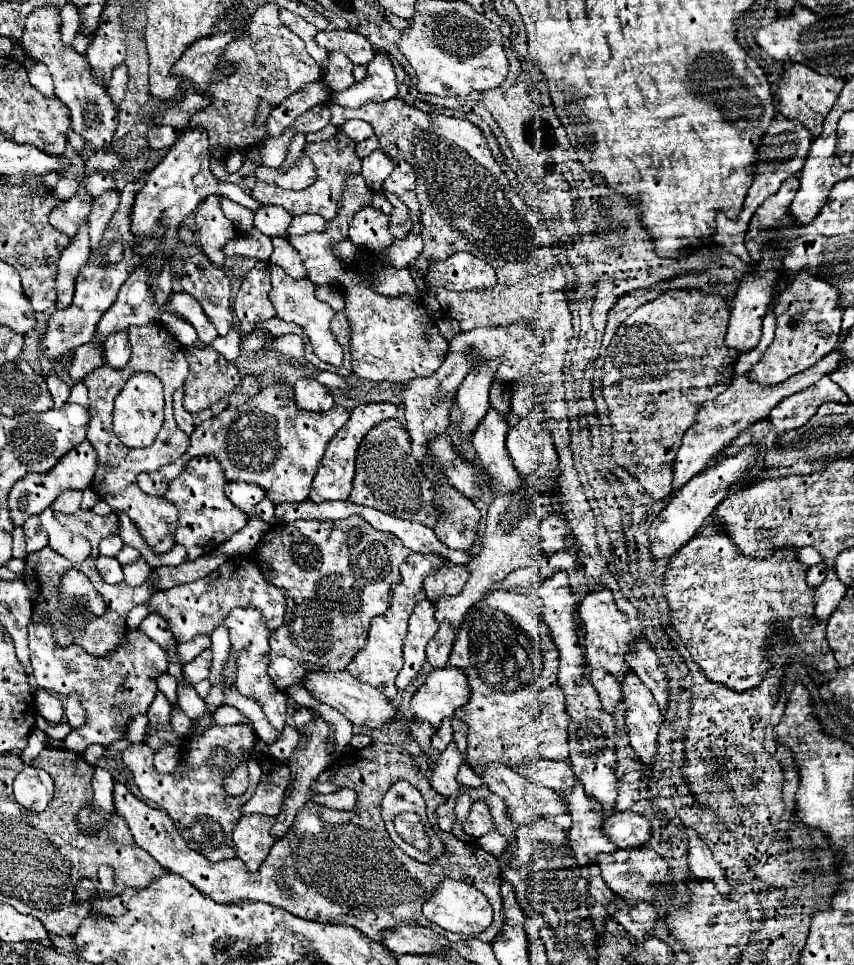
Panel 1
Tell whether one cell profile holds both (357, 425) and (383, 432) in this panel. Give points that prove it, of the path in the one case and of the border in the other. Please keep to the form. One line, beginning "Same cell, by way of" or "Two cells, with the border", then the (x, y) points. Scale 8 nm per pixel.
Two cells, with the border (359, 446), (361, 446), (361, 442), (368, 434), (368, 431), (372, 430), (372, 427), (375, 427), (380, 421), (384, 421), (384, 419), (396, 418)

